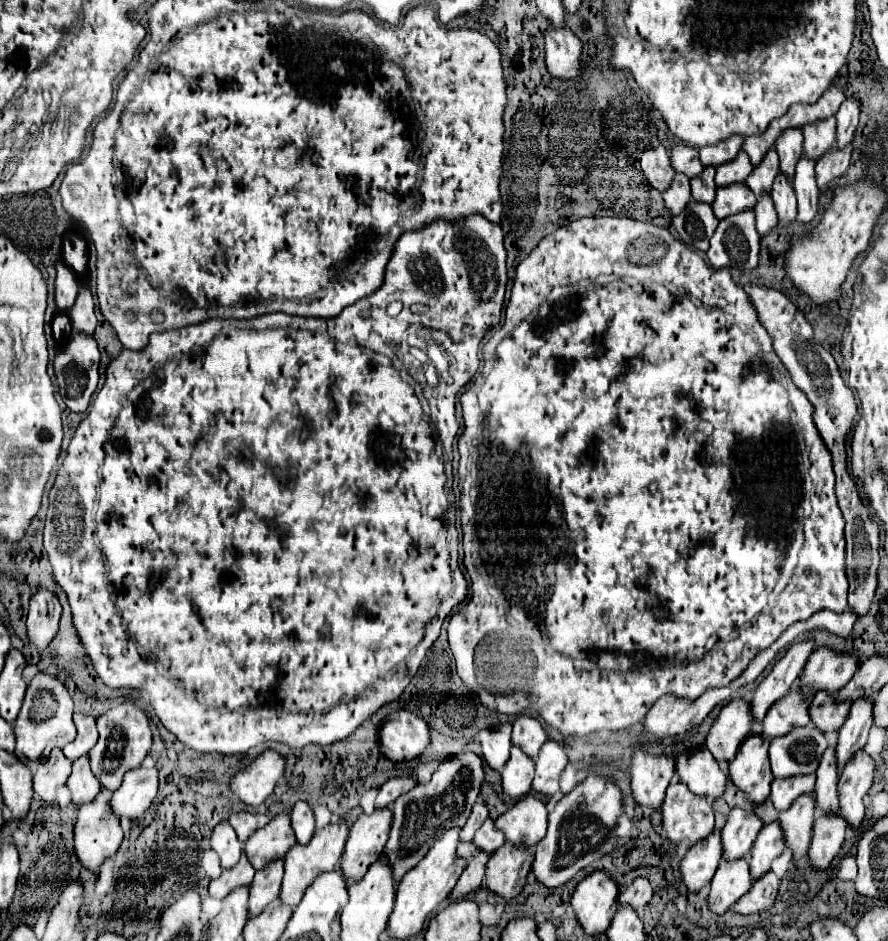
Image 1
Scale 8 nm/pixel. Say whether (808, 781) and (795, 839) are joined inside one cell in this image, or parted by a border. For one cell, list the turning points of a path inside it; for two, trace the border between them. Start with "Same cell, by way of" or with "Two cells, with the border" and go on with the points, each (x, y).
Two cells, with the border (779, 813), (783, 812), (784, 810), (788, 810), (788, 808), (791, 808), (792, 804), (795, 804), (795, 801), (800, 796), (813, 793)

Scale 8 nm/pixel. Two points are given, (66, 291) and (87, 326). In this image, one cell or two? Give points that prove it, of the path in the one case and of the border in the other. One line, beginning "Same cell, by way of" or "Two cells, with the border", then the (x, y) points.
Two cells, with the border (67, 313), (69, 313), (69, 311), (73, 308), (73, 305), (76, 303), (77, 293), (79, 292), (81, 281)

